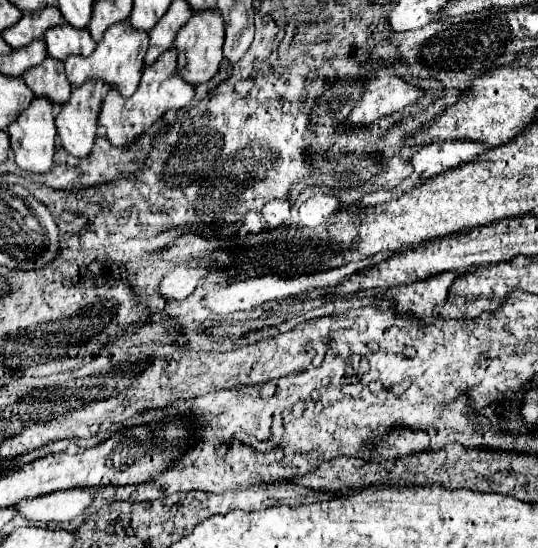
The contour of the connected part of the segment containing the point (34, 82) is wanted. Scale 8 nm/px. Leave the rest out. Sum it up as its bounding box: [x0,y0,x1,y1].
[21,57,71,105]

